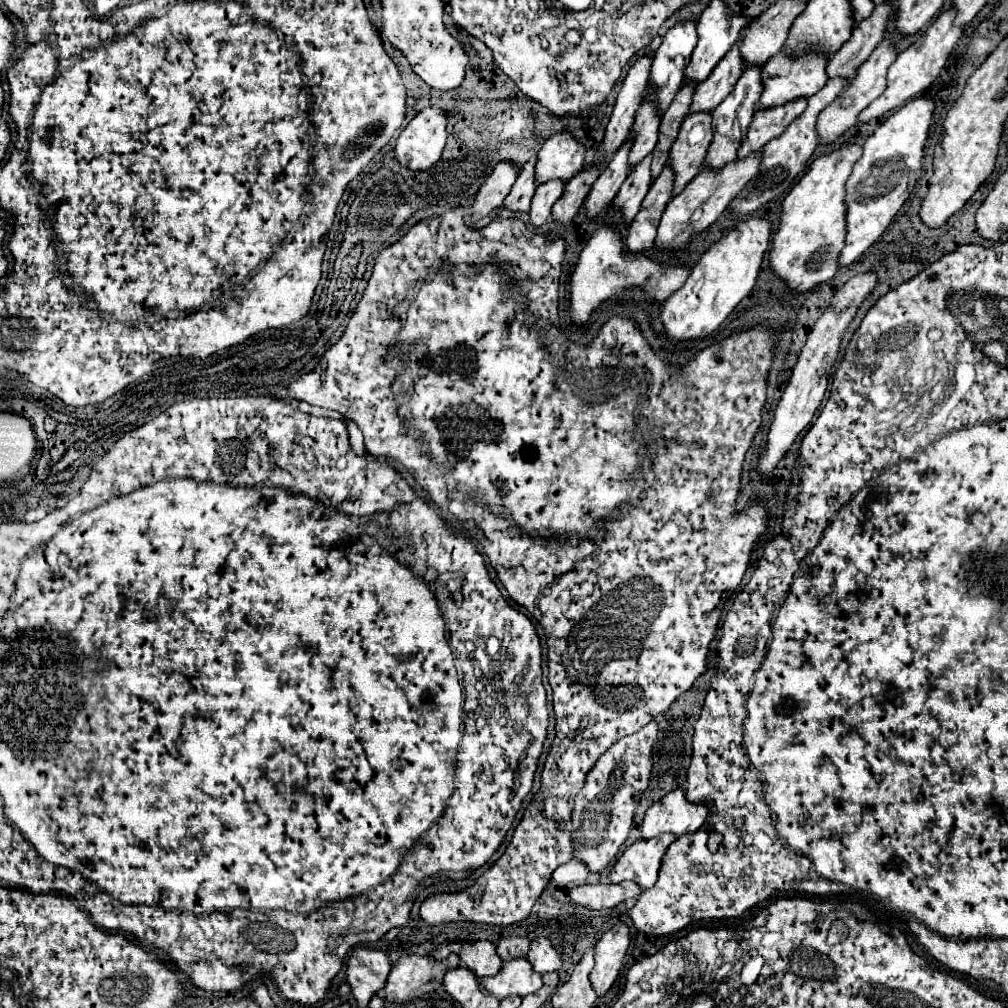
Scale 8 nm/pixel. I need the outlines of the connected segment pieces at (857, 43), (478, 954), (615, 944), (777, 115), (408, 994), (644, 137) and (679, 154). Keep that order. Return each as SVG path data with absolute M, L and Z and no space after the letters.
M887 3L877 5L873 15L855 27L851 39L827 61L829 79L843 77L849 83L857 75L857 69L867 61L871 51L883 39L889 21L889 11L891 7Z
M475 941L475 943L447 943L443 949L435 949L435 959L445 959L449 953L457 953L467 969L471 969L479 979L493 977L499 973L503 961L495 953L495 945L491 941Z
M619 923L611 931L605 931L603 937L597 941L597 945L595 945L595 969L591 971L591 987L595 989L597 997L603 997L611 989L611 985L615 983L619 969L623 967L623 957L627 953L627 947L629 947L629 929L625 923Z
M797 99L795 103L787 103L783 107L757 111L749 125L749 133L745 135L737 149L737 159L757 153L767 141L779 137L795 121L795 117L799 117L805 111L805 107L807 99Z
M405 955L401 957L385 985L385 1001L389 1003L409 1003L423 999L441 987L445 973L449 971L447 961L435 961L433 957Z
M647 99L641 103L639 111L635 113L635 123L631 127L631 155L629 155L629 167L633 169L639 161L643 161L655 147L657 143L657 133L659 133L659 121L661 117L657 115L657 105L653 99Z
M693 113L685 117L679 137L669 151L669 167L675 171L673 197L679 195L685 185L699 173L711 139L713 133L709 113Z

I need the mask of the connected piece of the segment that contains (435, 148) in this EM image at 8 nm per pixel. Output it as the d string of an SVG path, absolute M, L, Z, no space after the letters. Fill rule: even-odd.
M427 107L401 131L395 143L395 159L411 171L425 171L441 159L447 141L447 115Z

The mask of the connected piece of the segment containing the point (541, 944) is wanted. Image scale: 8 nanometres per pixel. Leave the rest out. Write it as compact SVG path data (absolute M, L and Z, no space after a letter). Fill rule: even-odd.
M539 937L539 939L535 939L531 943L527 959L533 965L533 969L537 973L541 973L541 975L553 973L553 971L561 969L561 957L559 957L559 953L553 949L551 941L545 939L545 937Z

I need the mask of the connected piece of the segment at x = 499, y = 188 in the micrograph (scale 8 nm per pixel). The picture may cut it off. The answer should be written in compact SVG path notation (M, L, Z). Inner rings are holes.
M499 163L493 173L483 181L483 185L479 187L475 201L473 201L473 221L479 221L483 217L487 217L493 209L497 209L503 199L509 195L515 177L517 177L519 169L513 163Z

